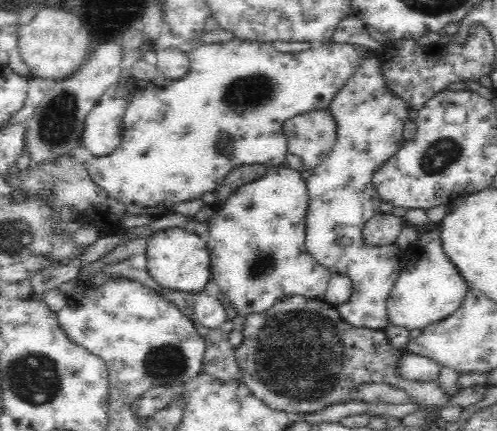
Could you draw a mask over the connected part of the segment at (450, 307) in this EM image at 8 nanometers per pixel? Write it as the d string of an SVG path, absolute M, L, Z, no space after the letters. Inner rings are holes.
M435 225L426 232L420 230L416 247L419 250L417 261L407 266L396 279L393 289L386 299L388 324L405 330L424 330L442 323L462 307L469 288L456 267L444 254L440 235Z

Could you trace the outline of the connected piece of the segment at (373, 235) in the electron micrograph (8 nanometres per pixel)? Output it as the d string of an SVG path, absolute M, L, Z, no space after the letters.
M376 214L363 228L363 237L370 246L395 244L396 238L405 227L403 219L389 214Z

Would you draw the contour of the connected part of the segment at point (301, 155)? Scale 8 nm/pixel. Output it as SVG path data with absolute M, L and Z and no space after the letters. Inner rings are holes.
M328 110L306 112L288 120L283 128L287 141L285 165L301 172L314 170L324 162L337 137L335 124Z

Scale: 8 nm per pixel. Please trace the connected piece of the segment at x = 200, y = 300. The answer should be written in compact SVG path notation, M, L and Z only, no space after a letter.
M211 285L194 294L193 320L202 327L218 329L226 321L226 311L219 301L218 288Z

